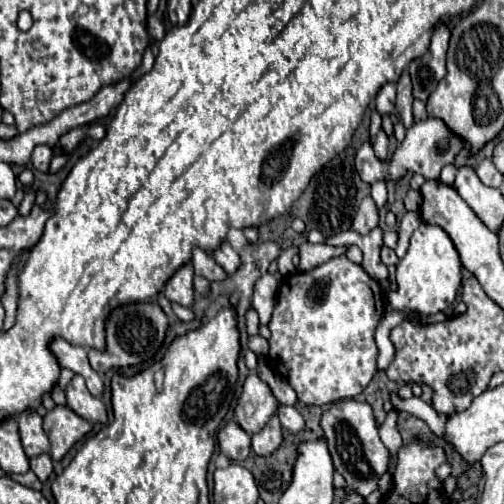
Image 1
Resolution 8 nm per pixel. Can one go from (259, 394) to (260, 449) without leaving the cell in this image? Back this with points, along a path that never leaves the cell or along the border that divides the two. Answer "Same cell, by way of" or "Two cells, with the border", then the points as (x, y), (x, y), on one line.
Two cells, with the border (251, 435), (259, 433), (259, 431), (261, 431), (261, 429), (263, 429), (263, 427), (267, 425), (269, 419), (271, 419), (271, 417), (277, 412)

